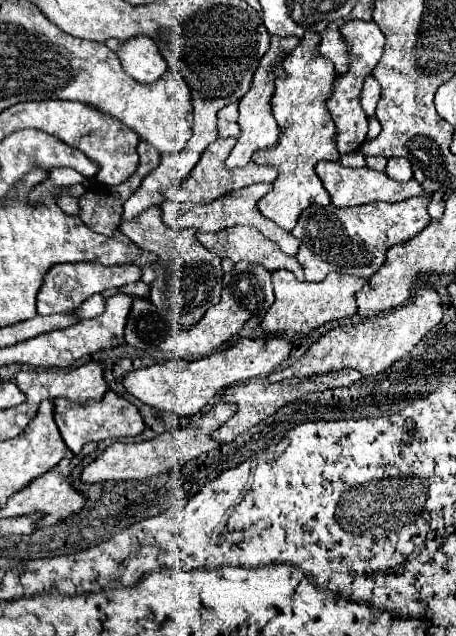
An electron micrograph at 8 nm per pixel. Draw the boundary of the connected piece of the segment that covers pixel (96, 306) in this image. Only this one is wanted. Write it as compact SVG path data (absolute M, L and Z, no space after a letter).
M94 294L88 300L84 300L78 310L72 310L72 314L76 314L78 320L84 320L84 318L98 316L102 310L104 310L104 296L102 294Z

